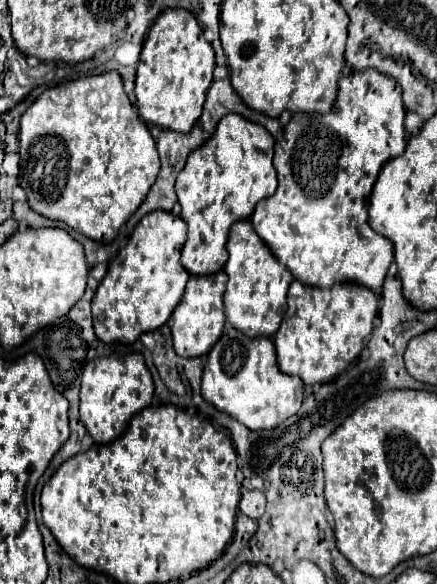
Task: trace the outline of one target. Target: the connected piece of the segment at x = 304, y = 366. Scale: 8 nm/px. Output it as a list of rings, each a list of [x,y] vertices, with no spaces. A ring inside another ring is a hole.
[[[298,280],[288,290],[288,310],[274,334],[278,368],[284,374],[300,376],[304,384],[330,382],[360,356],[366,336],[378,312],[378,298],[358,284],[338,284],[334,288],[310,288]]]

